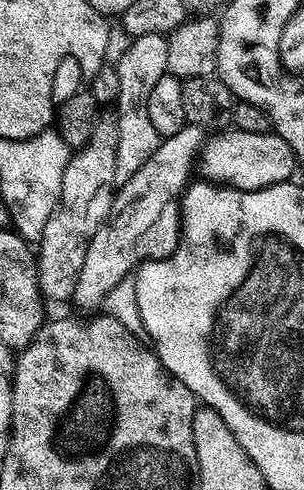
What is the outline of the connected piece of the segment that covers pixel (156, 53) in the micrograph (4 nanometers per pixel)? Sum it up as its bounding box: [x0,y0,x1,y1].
[113,33,167,185]

